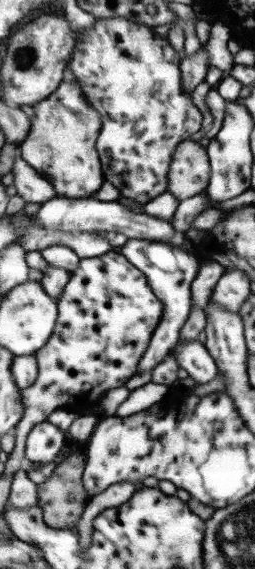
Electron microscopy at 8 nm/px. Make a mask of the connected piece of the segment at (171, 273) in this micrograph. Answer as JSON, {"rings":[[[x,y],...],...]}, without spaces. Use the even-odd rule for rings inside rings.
{"rings":[[[128,239],[121,246],[120,252],[128,257],[128,260],[146,274],[151,290],[164,302],[164,318],[160,320],[156,328],[151,346],[139,365],[136,373],[158,367],[171,354],[181,338],[181,331],[189,320],[192,309],[192,291],[194,279],[198,276],[201,261],[194,254],[181,250],[172,242],[148,239]]]}

